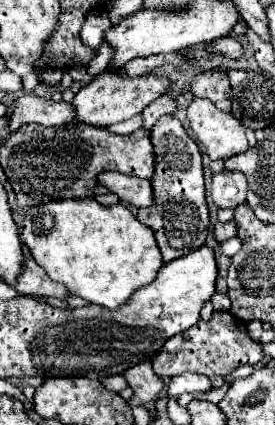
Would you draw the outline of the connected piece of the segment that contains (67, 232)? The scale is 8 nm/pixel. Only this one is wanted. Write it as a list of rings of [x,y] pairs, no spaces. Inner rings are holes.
[[[90,198],[40,204],[26,212],[20,236],[52,280],[62,282],[74,296],[108,310],[124,306],[138,288],[156,278],[162,266],[152,230],[122,204],[108,208]]]

